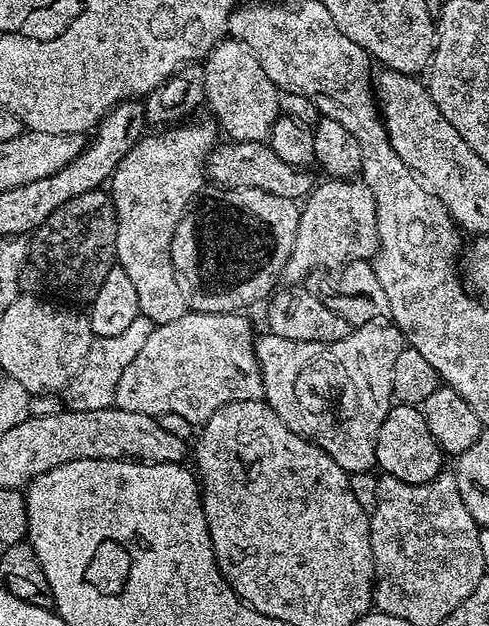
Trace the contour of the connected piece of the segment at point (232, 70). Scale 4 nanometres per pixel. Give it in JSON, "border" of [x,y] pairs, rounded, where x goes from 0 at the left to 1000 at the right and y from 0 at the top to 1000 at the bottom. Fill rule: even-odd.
{"border":[[[460,62],[427,81],[413,102],[417,153],[423,173],[434,173],[440,198],[456,211],[460,206],[476,225],[546,227],[552,203],[560,203],[573,185],[569,144],[552,120],[536,113],[536,101],[519,94],[519,81],[511,81],[503,69]]]}

